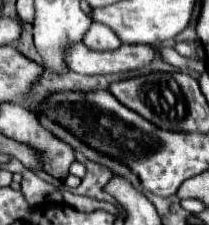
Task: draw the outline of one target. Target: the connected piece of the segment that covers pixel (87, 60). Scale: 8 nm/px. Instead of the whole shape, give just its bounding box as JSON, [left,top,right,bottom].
[66,44,160,74]

